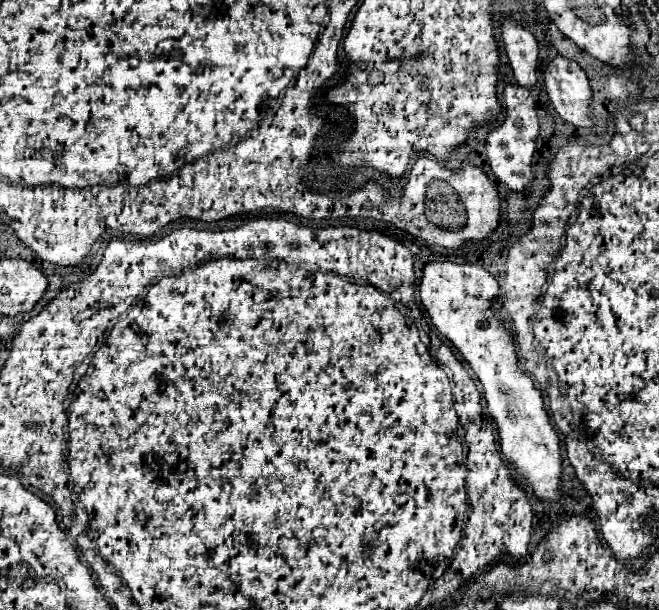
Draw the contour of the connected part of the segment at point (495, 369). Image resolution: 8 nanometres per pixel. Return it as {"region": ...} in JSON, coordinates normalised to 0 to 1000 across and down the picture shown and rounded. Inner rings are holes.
{"region":[[[656,430],[643,436],[637,466],[640,498],[665,544],[686,561],[725,616],[741,659],[741,679],[756,695],[762,744],[795,777],[801,797],[819,820],[844,823],[853,793],[850,721],[835,695],[816,636],[804,633],[807,623],[786,600],[777,548],[747,508],[750,489],[760,482],[753,456],[728,433]]]}

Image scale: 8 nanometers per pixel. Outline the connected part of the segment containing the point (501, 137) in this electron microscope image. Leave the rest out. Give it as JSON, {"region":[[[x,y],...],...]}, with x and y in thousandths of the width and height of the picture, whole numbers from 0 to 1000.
{"region":[[[768,141],[765,148],[768,174],[771,174],[771,193],[747,207],[741,226],[737,226],[737,256],[741,269],[750,282],[750,289],[765,298],[777,315],[795,315],[804,298],[810,295],[807,282],[807,262],[813,249],[813,226],[816,226],[816,190],[810,180],[810,164],[804,157],[801,144],[789,141]]]}

